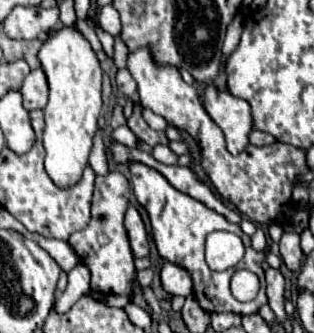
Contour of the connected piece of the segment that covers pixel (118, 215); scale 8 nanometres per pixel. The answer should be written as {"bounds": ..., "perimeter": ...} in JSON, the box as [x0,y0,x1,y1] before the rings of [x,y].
{"bounds":[68,170,134,294],"perimeter":[[[112,170],[106,176],[96,176],[94,180],[94,200],[92,200],[92,220],[90,224],[68,238],[70,246],[76,250],[80,262],[92,272],[92,288],[102,294],[130,294],[134,288],[134,254],[128,244],[124,230],[124,212],[128,208],[130,184],[128,180]]]}

